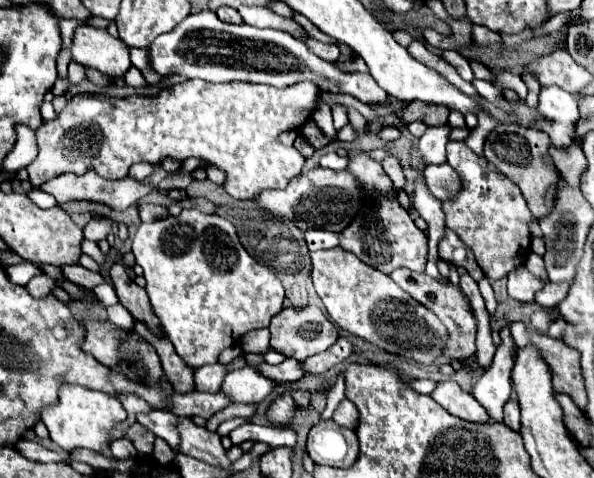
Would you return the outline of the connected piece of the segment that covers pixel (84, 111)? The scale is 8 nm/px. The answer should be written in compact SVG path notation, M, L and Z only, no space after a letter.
M186 80L172 88L160 90L156 96L106 98L94 94L76 94L54 120L44 122L36 130L38 158L26 170L34 186L40 186L66 172L84 174L86 170L94 170L98 176L108 180L120 180L128 176L128 168L136 162L158 164L166 156L174 160L186 160L194 156L224 170L224 190L232 198L250 200L264 188L286 188L288 182L302 172L304 156L294 146L280 144L278 136L286 130L304 126L304 122L312 118L318 102L320 88L316 88L316 84L310 80L288 88L272 88L266 84L248 82L212 84L202 80Z

